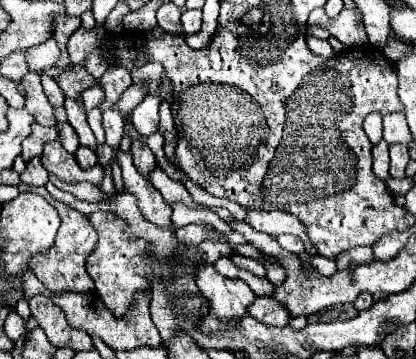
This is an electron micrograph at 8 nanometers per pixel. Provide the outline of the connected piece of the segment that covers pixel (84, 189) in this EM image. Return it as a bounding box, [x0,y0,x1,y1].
[49,174,99,202]

